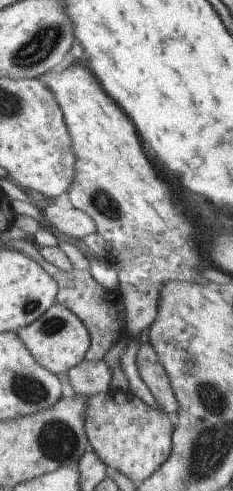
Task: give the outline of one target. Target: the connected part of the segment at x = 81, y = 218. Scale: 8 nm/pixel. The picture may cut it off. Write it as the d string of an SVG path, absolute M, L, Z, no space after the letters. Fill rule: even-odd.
M50 203L43 209L42 214L45 219L49 220L52 227L75 238L86 239L91 235L96 235L98 229L91 215L74 206L71 209L64 209L61 205Z

